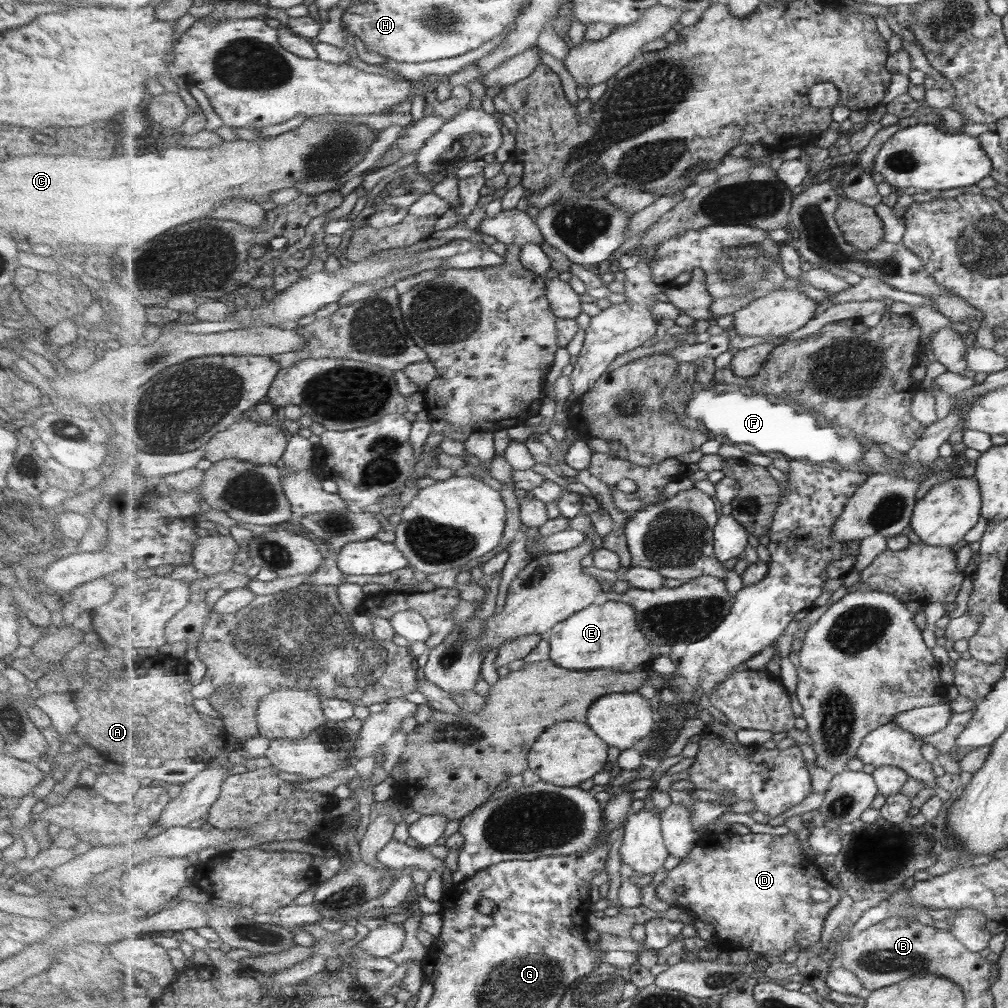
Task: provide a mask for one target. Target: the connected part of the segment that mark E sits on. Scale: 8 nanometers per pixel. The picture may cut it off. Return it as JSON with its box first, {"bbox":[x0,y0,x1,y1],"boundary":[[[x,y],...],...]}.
{"bbox":[547,601,655,673],"boundary":[[[599,601],[573,615],[571,619],[559,623],[548,634],[547,639],[551,646],[550,659],[566,669],[586,671],[595,669],[607,669],[619,672],[631,673],[633,669],[651,666],[653,656],[651,652],[655,648],[647,635],[639,627],[638,612],[630,603],[615,601]]]}

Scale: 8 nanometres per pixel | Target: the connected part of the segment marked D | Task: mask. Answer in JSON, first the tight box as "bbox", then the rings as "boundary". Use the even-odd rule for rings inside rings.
{"bbox":[656,830,841,959],"boundary":[[[725,830],[719,833],[712,832],[703,837],[698,846],[695,846],[693,850],[679,862],[679,864],[668,871],[668,875],[664,878],[656,887],[656,896],[663,902],[668,903],[671,907],[681,906],[684,910],[691,912],[696,918],[711,924],[715,927],[716,942],[721,948],[728,953],[733,953],[735,950],[749,950],[749,952],[758,952],[773,959],[785,954],[787,950],[798,946],[799,950],[807,948],[808,946],[819,946],[821,942],[821,932],[823,932],[823,924],[825,924],[825,918],[841,900],[841,894],[837,888],[833,888],[833,885],[825,879],[825,870],[821,867],[818,859],[810,858],[803,854],[804,848],[801,848],[803,840],[799,840],[793,833],[788,833],[784,836],[771,836],[771,834],[747,834],[739,835],[735,834],[733,830]],[[813,888],[821,888],[826,890],[829,894],[828,899],[824,902],[818,902],[811,896]]]}

